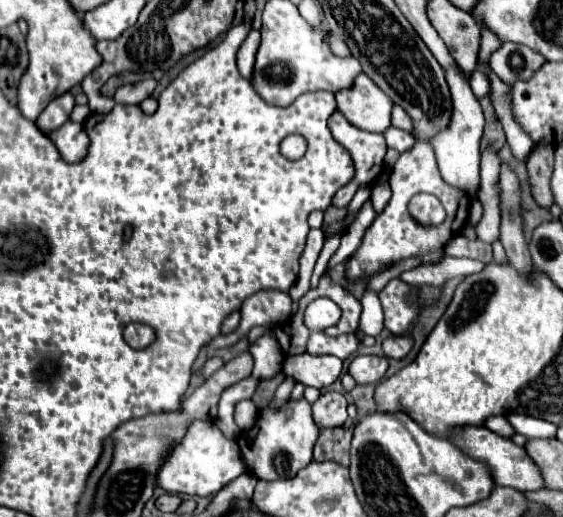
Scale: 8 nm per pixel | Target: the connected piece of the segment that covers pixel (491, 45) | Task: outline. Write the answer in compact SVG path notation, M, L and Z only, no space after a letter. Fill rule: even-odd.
M481 29L481 51L479 51L479 59L483 61L481 65L481 71L487 71L487 61L489 61L489 55L501 47L501 41L489 31L489 29Z

